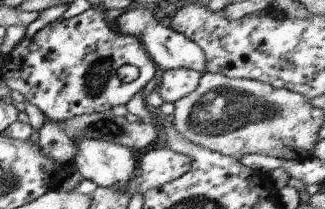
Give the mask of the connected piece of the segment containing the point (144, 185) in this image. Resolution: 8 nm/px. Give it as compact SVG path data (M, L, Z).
M153 146L138 162L136 192L143 193L149 188L159 187L161 184L182 176L188 172L190 161L189 156L184 153L166 147Z

